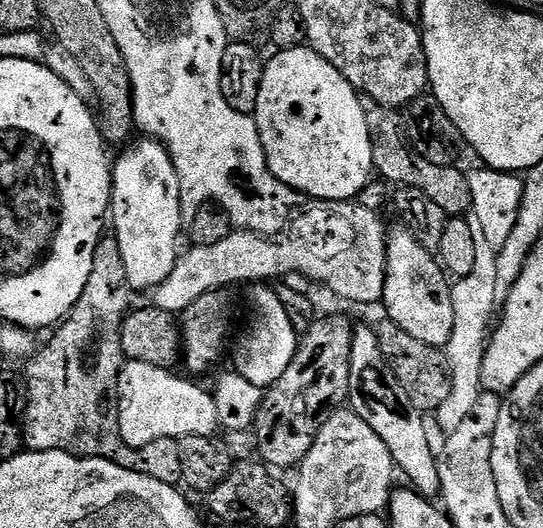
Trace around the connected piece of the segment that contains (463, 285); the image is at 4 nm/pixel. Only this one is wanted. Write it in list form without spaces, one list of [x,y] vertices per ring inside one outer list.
[[[469,215],[467,219],[474,239],[474,267],[469,276],[457,279],[452,286],[451,303],[454,309],[454,325],[450,340],[444,347],[445,362],[448,363],[448,372],[451,376],[451,392],[437,407],[434,414],[447,436],[454,434],[455,429],[466,420],[471,409],[480,399],[482,360],[492,328],[492,314],[497,305],[494,300],[497,280],[496,251],[487,243],[478,218]]]

